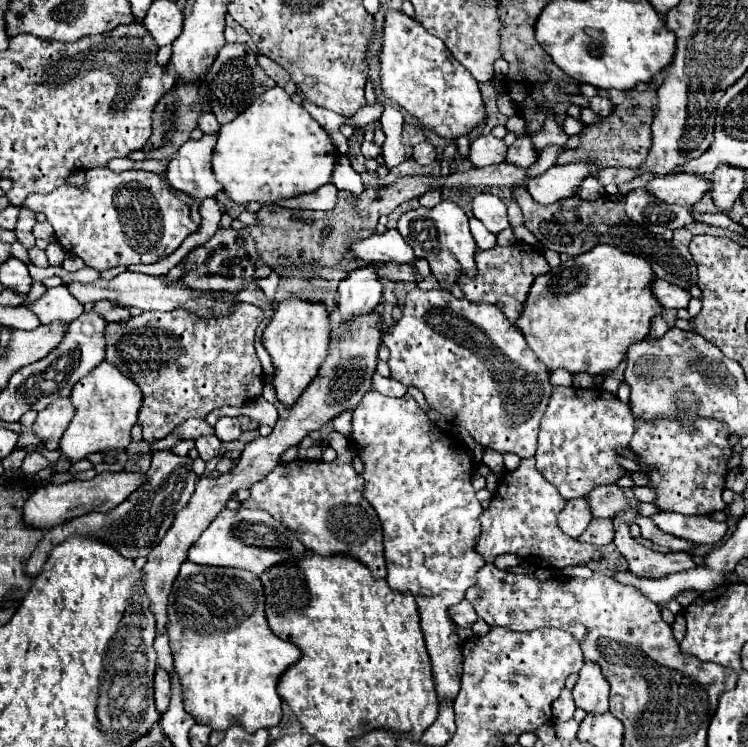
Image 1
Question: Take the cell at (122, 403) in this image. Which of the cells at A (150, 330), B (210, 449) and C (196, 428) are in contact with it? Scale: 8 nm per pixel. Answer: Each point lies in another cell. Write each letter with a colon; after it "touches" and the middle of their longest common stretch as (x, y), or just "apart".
A: touches (133, 381)
B: apart
C: apart

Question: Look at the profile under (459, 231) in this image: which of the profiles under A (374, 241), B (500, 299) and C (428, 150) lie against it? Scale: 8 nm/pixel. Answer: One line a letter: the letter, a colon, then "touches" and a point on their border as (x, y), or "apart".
A: touches (406, 242)
B: touches (466, 273)
C: apart

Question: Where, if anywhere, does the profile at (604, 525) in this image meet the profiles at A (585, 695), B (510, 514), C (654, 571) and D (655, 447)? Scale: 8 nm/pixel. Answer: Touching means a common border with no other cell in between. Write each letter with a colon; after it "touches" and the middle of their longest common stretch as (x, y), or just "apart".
A: apart
B: touches (587, 542)
C: touches (614, 529)
D: apart

